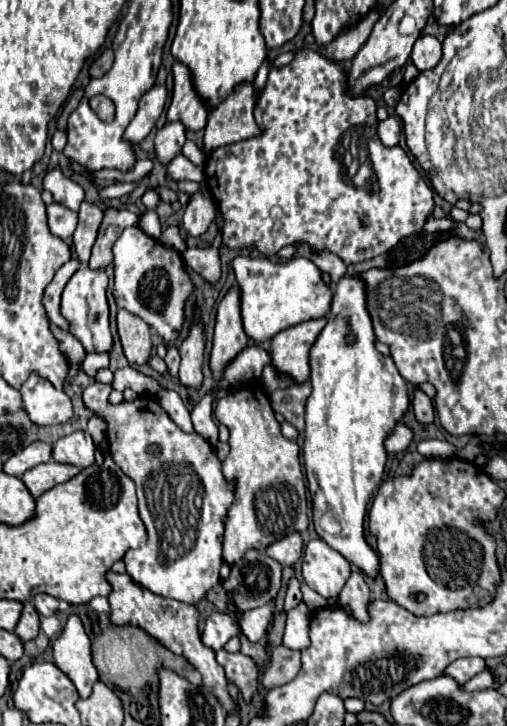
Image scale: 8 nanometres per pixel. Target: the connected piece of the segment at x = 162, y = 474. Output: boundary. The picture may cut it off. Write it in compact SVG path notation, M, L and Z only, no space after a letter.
M94 382L84 390L84 404L94 414L106 420L108 450L120 470L134 480L140 518L148 530L146 548L130 550L124 554L122 560L126 564L126 574L134 582L142 584L144 588L162 598L172 598L198 606L206 592L220 582L218 576L222 566L224 514L228 512L228 504L232 504L232 488L224 480L222 462L216 458L212 446L200 434L186 434L184 430L180 430L154 398L146 396L136 398L134 402L122 402L114 406L108 402L110 392L112 388L108 384Z

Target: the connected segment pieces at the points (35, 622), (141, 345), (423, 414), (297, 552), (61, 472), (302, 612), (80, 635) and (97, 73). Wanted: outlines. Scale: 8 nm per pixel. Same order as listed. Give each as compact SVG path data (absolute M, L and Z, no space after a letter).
M24 602L24 610L22 610L22 616L20 616L20 622L18 622L14 634L22 642L28 642L28 640L34 640L38 636L38 630L40 630L40 616L38 616L34 604Z
M118 310L118 334L130 364L146 364L152 352L150 326L128 310Z
M414 388L414 392L412 392L412 408L414 408L414 414L416 414L420 424L428 426L428 424L434 422L432 400L420 388Z
M294 532L294 534L288 534L286 538L278 540L276 544L270 544L266 554L270 558L274 558L276 562L280 562L282 566L294 566L302 558L302 550L304 550L302 536L298 532Z
M50 460L50 462L38 464L30 470L26 470L22 474L22 480L24 480L26 488L30 490L30 494L36 498L36 496L42 496L48 488L54 488L56 484L68 482L78 472L80 470L72 464L60 464L56 460Z
M300 602L296 608L292 608L288 612L282 644L290 650L300 650L302 652L304 648L310 646L308 628L310 628L310 610L306 608L304 602Z
M72 614L54 642L54 664L74 682L80 698L92 694L98 672L90 656L90 640L76 614Z
M108 48L108 50L104 50L104 52L92 62L92 66L90 66L90 78L100 78L100 76L104 76L104 74L112 68L112 62L114 62L114 54L112 54L112 50Z

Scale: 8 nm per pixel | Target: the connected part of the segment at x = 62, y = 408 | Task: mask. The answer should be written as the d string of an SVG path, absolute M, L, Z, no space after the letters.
M32 374L20 388L24 410L34 424L62 424L72 418L72 402L64 390Z

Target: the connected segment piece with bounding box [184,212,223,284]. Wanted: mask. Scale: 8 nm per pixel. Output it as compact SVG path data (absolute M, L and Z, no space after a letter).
M220 212L216 215L216 224L219 227L219 233L206 250L202 248L188 248L184 250L184 262L188 268L192 268L194 272L202 274L210 284L216 284L220 278L220 254L219 248L222 244L221 226L223 224Z

